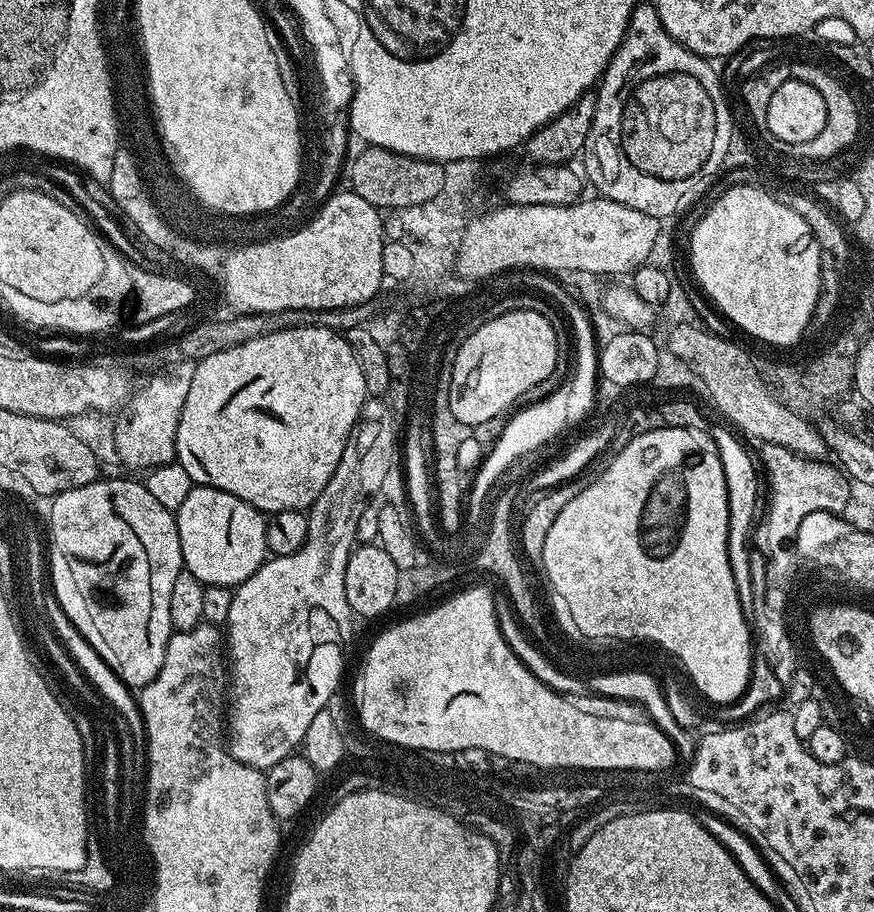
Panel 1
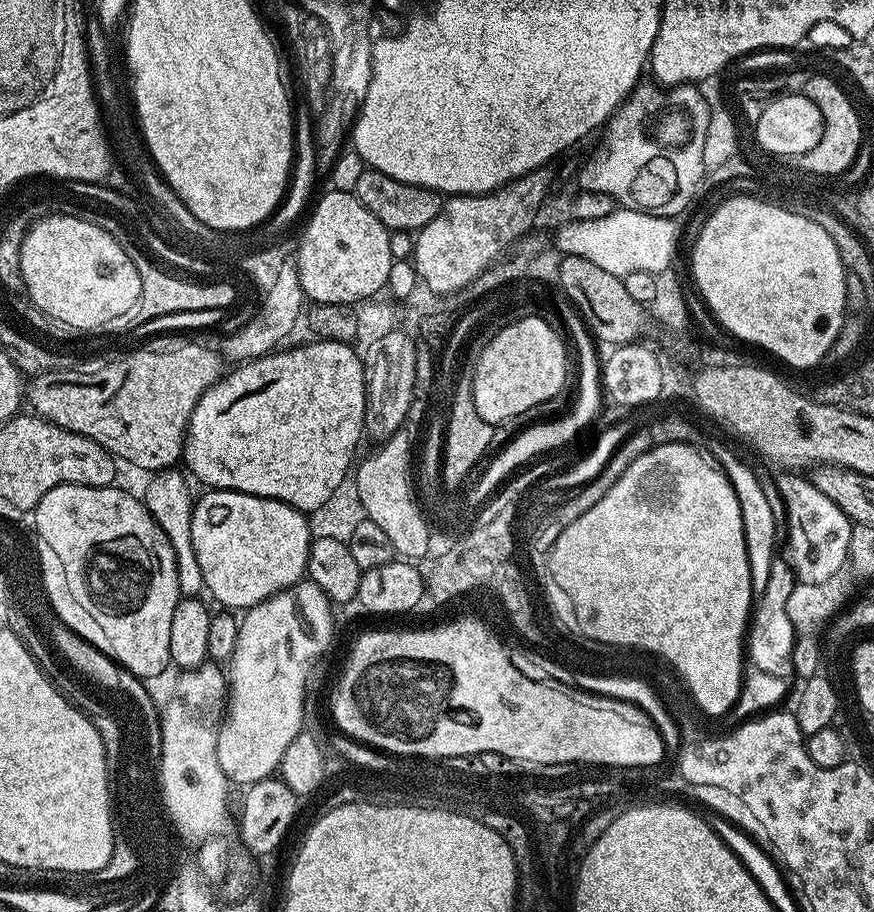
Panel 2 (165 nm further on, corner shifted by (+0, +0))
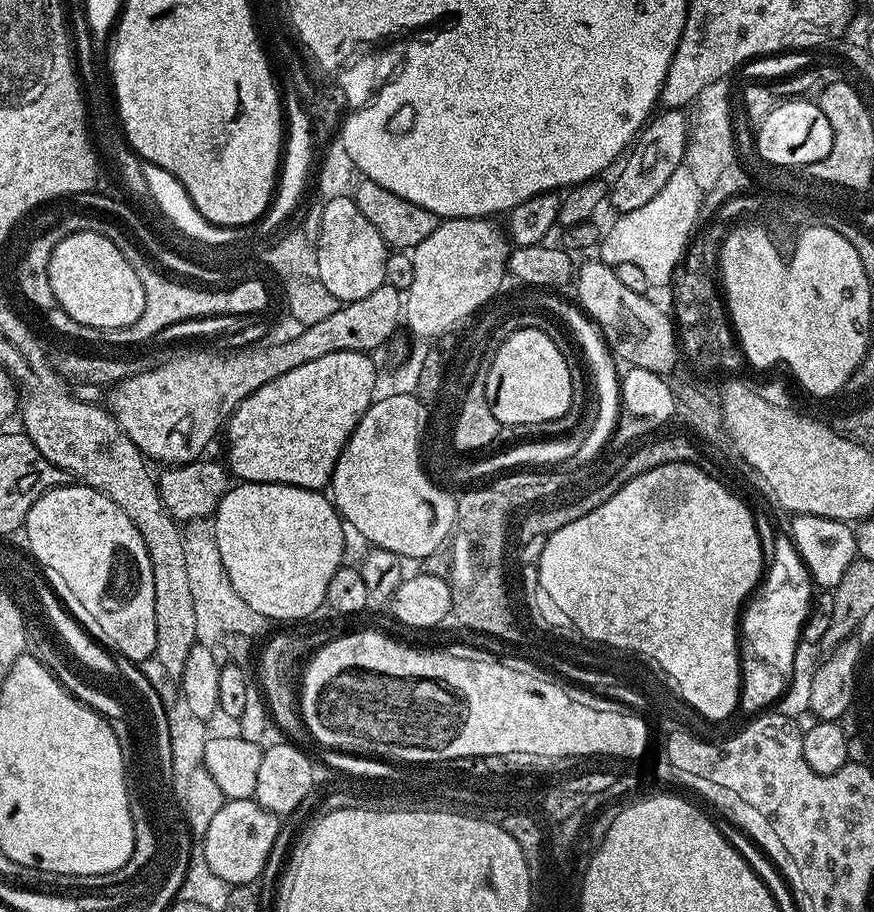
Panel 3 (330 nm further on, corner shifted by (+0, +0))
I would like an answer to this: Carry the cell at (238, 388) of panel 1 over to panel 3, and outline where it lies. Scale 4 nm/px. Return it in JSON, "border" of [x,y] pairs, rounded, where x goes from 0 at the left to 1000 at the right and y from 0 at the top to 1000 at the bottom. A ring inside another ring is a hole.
{"border":[[[383,386],[382,388],[372,388],[368,393],[359,393],[359,397],[350,397],[350,401],[341,401],[341,406],[332,406],[332,410],[323,410],[314,414],[314,419],[304,419],[291,432],[283,434],[278,441],[261,457],[259,475],[261,474],[261,504],[260,512],[264,521],[275,529],[287,529],[291,531],[331,531],[342,535],[360,535],[371,537],[376,534],[380,518],[384,514],[387,502],[396,489],[396,485],[403,478],[403,473],[410,467],[414,454],[427,441],[430,419],[431,399],[427,391],[419,386]]]}

